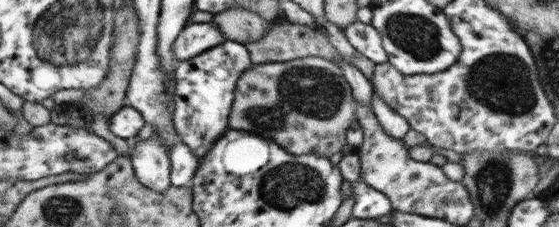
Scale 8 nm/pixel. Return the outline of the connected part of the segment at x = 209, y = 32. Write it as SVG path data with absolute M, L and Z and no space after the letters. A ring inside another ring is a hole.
M190 22L177 37L173 50L179 61L184 61L220 45L225 40L224 34L212 22Z

